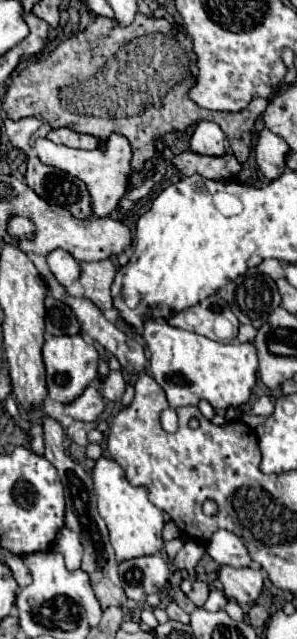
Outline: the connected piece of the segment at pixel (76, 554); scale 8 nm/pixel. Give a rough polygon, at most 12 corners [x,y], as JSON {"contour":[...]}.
{"contour":[[63,527],[55,549],[63,553],[67,569],[81,565],[79,533]]}

